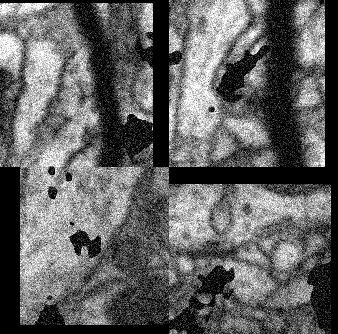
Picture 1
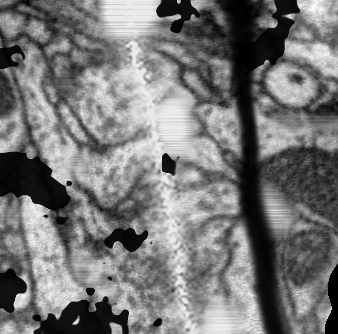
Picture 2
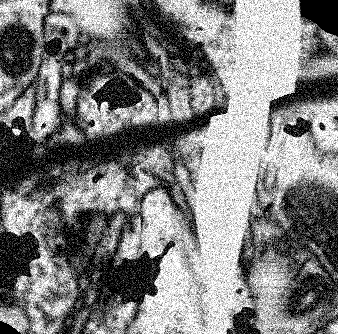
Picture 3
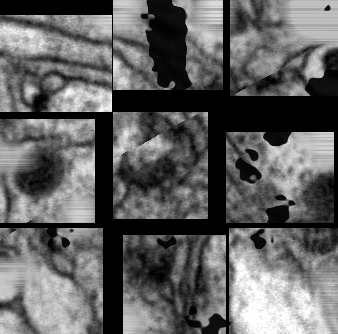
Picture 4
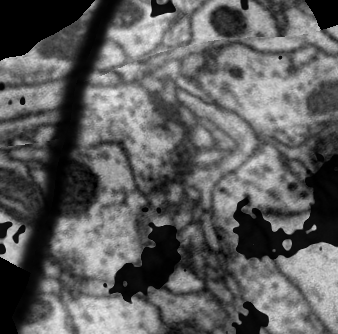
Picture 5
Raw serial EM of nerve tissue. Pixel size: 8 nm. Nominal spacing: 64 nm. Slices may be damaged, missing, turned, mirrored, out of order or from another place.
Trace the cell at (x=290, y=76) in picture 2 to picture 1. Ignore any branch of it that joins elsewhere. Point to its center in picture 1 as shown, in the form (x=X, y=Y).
(x=289, y=255)

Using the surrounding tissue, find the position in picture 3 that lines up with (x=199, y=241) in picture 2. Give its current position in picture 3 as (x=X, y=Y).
(x=124, y=235)

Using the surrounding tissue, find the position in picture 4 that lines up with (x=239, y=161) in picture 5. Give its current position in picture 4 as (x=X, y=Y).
(x=237, y=217)

